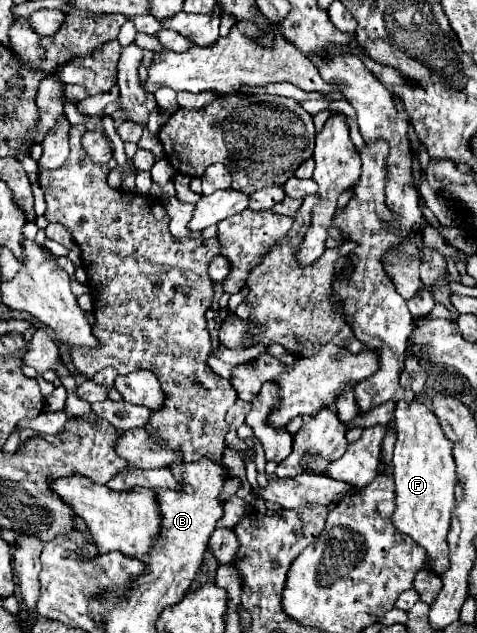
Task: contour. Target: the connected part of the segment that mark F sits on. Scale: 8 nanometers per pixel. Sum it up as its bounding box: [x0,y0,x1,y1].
[391,401,457,575]

